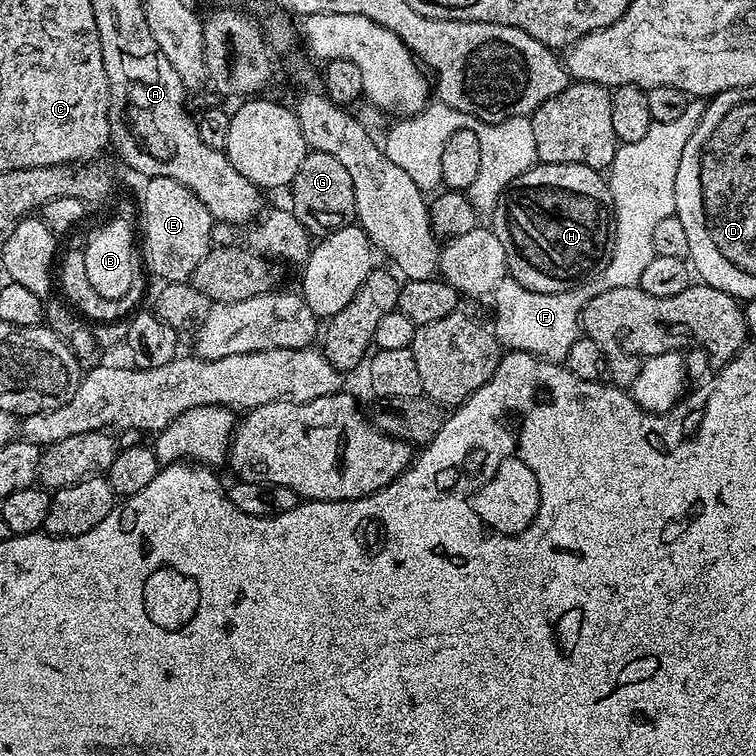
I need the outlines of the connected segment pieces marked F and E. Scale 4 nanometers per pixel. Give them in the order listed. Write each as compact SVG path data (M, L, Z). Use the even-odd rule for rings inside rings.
M689 99L686 110L682 110L682 115L674 118L674 122L653 123L640 141L617 147L614 162L606 172L616 221L616 237L606 270L566 292L526 290L526 286L511 278L498 282L494 293L494 331L496 339L505 349L528 352L543 360L567 361L570 346L574 346L574 342L582 335L584 307L606 290L635 288L639 285L647 264L657 256L654 229L658 227L658 222L662 222L662 218L676 214L678 162L682 158L682 150L686 150L686 142L690 142L690 134L694 134L702 118L704 106L703 99Z
M153 176L143 183L144 201L141 199L138 204L143 267L145 264L164 282L191 281L194 266L198 266L198 262L202 262L202 258L206 258L208 251L214 247L214 221L210 210L206 210L200 199L186 186L182 186L182 182L174 182L174 178Z

